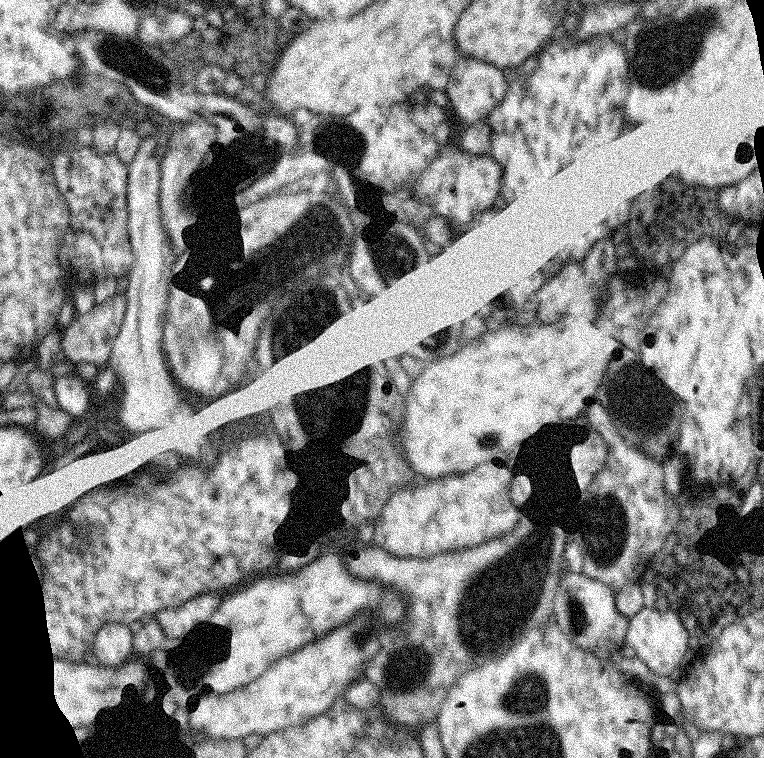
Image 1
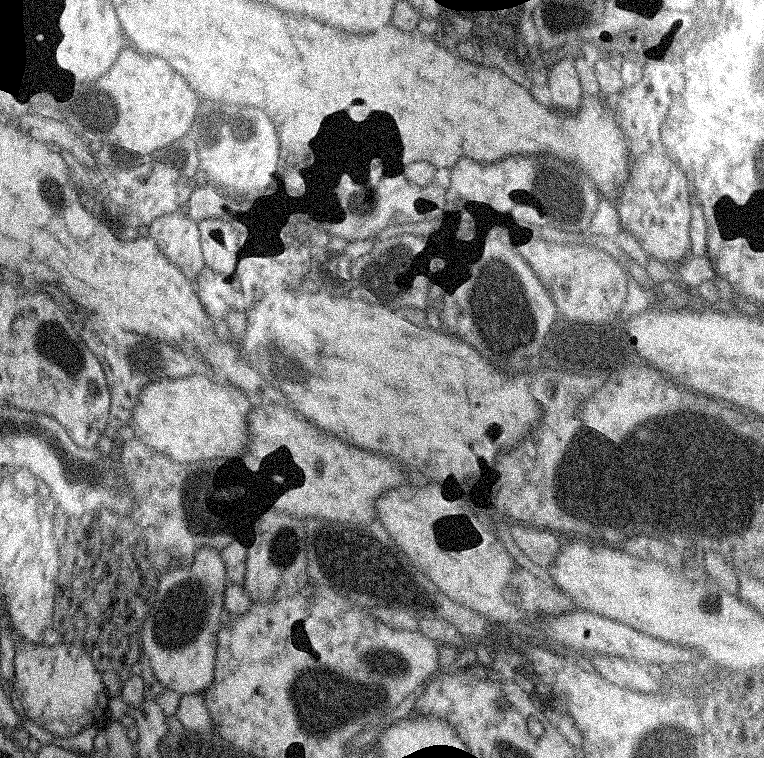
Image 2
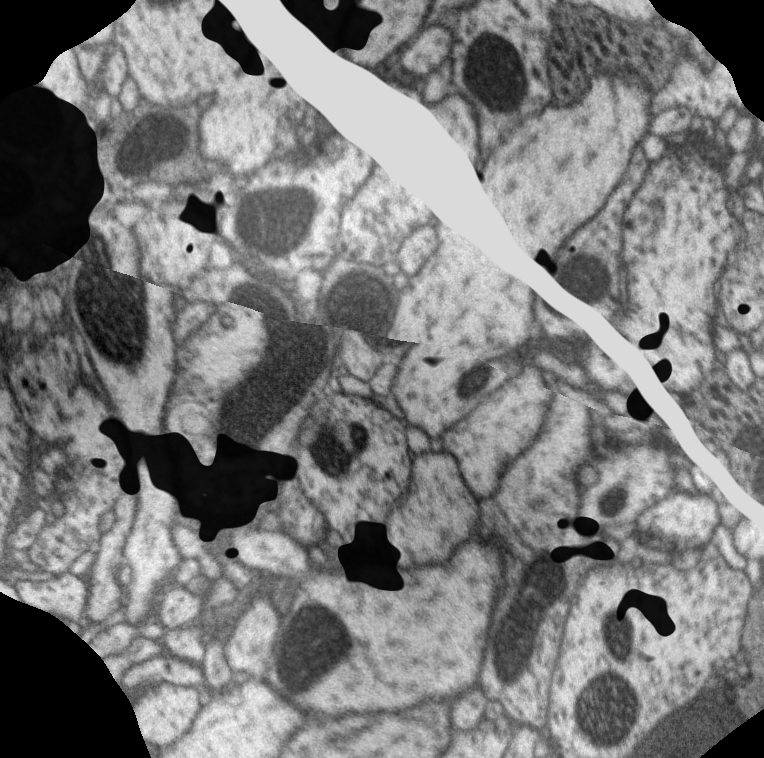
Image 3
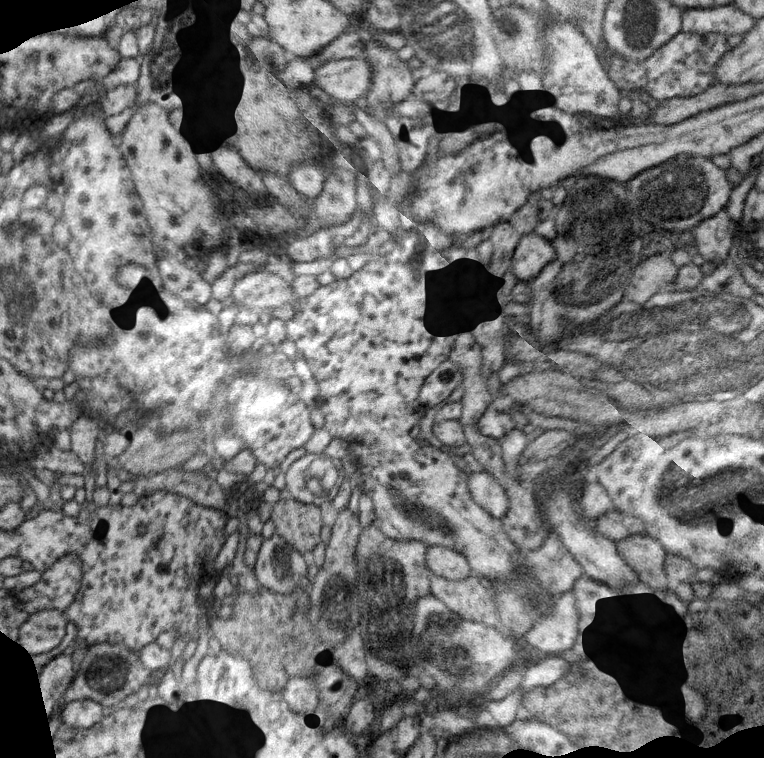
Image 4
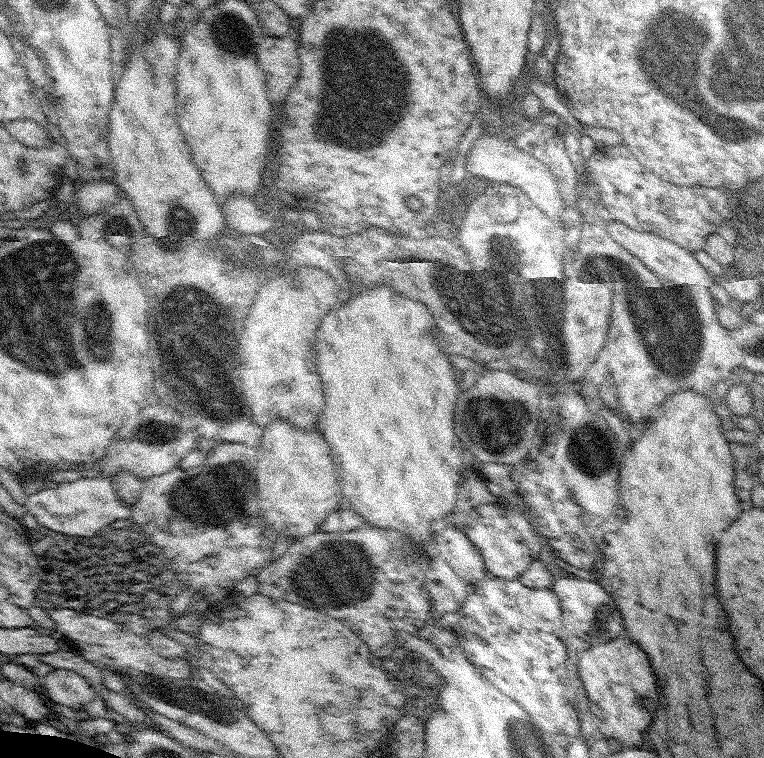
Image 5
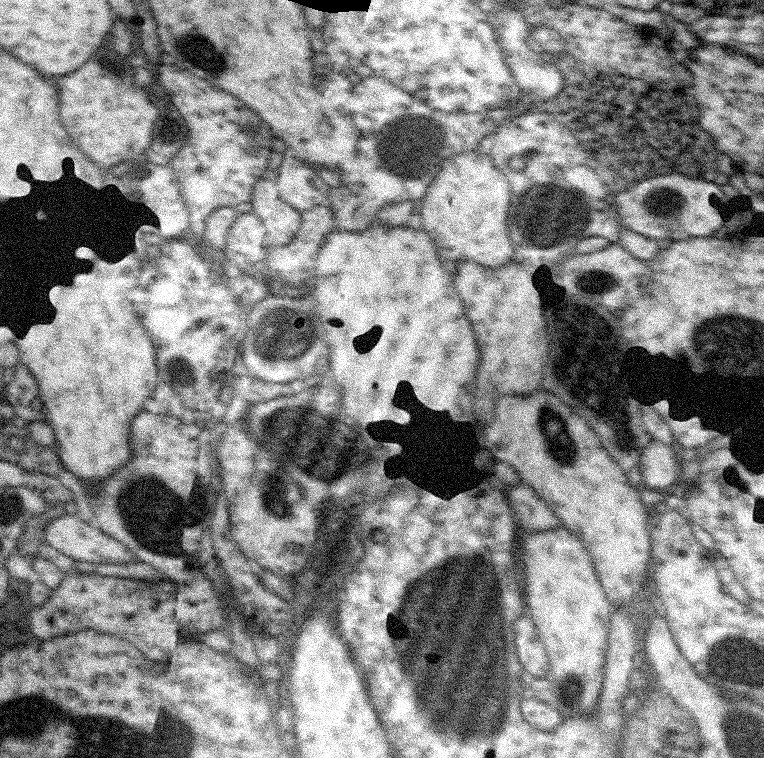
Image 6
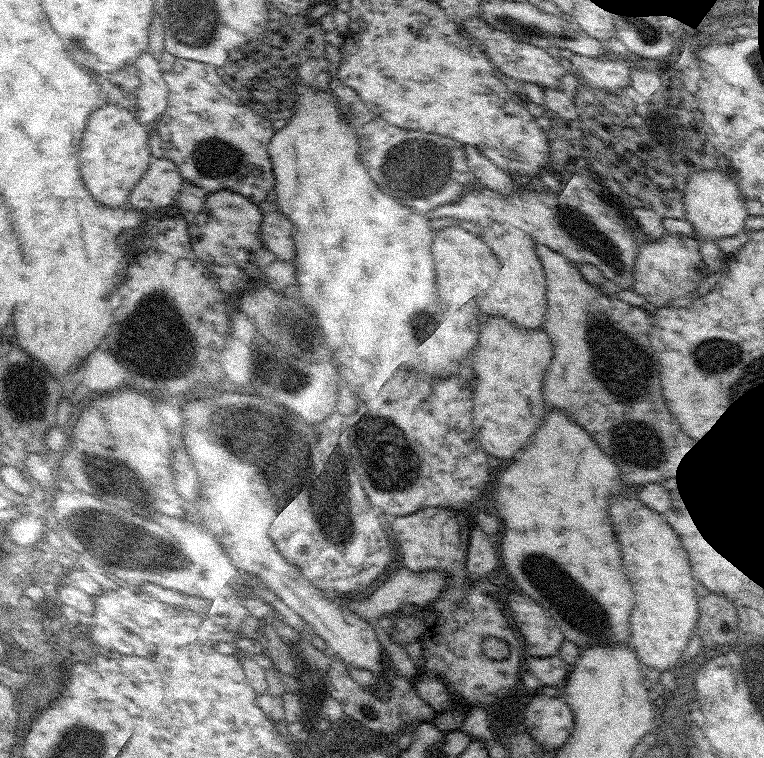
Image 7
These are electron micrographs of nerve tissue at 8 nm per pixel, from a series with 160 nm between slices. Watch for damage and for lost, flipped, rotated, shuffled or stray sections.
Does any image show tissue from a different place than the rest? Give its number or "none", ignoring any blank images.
4

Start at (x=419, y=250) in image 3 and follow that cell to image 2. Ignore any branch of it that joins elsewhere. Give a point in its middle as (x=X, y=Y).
(x=178, y=237)

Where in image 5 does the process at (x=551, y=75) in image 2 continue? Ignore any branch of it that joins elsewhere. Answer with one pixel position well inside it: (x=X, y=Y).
(x=676, y=264)

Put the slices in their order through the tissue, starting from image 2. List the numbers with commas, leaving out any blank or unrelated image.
2, 6, 5, 1, 7, 3

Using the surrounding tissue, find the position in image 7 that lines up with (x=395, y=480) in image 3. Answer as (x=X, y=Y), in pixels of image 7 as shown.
(x=467, y=406)

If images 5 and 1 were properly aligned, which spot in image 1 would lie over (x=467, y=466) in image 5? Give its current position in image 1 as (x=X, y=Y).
(x=475, y=325)

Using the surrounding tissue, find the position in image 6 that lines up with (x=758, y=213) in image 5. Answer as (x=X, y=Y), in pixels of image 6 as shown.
(x=19, y=621)

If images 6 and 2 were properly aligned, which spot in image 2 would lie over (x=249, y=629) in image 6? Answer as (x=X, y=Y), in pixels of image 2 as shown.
(x=683, y=280)

